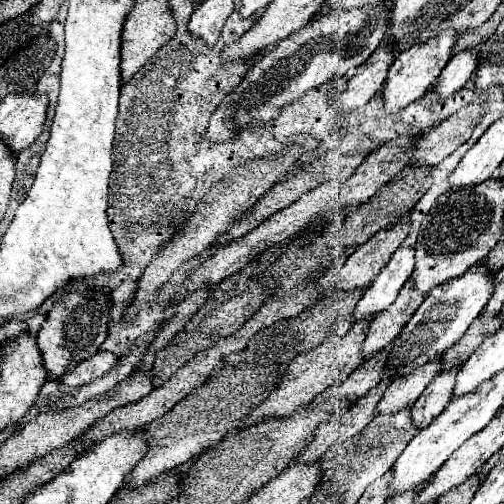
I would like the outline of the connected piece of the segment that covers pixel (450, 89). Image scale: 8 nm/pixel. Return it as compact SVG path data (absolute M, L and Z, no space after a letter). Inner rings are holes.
M465 49L465 51L459 51L459 53L449 61L449 65L441 71L439 81L437 81L437 85L435 85L435 89L437 89L439 95L441 95L441 99L451 97L457 89L461 89L461 87L475 75L477 55L479 55L477 49Z

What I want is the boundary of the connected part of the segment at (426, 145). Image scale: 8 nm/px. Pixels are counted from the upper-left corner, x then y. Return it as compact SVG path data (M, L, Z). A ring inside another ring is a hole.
M471 103L463 107L459 113L441 121L437 127L433 127L417 141L417 149L411 153L409 165L441 163L449 153L459 149L471 137L473 127L483 113L485 109L479 103Z

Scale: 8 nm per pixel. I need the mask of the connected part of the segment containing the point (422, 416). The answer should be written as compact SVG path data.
M455 365L453 369L445 369L443 373L437 373L433 381L427 385L427 389L421 393L421 397L413 403L413 425L419 425L419 429L425 429L441 409L449 403L449 397L453 393L453 387L457 383L457 373L461 371L461 365Z

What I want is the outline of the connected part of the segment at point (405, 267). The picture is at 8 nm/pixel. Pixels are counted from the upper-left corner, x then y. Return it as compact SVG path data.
M399 247L391 261L383 267L383 271L375 277L371 287L365 291L365 295L359 299L355 307L357 321L365 319L367 315L377 315L385 311L393 299L399 295L405 281L411 277L415 267L415 249L413 247Z

